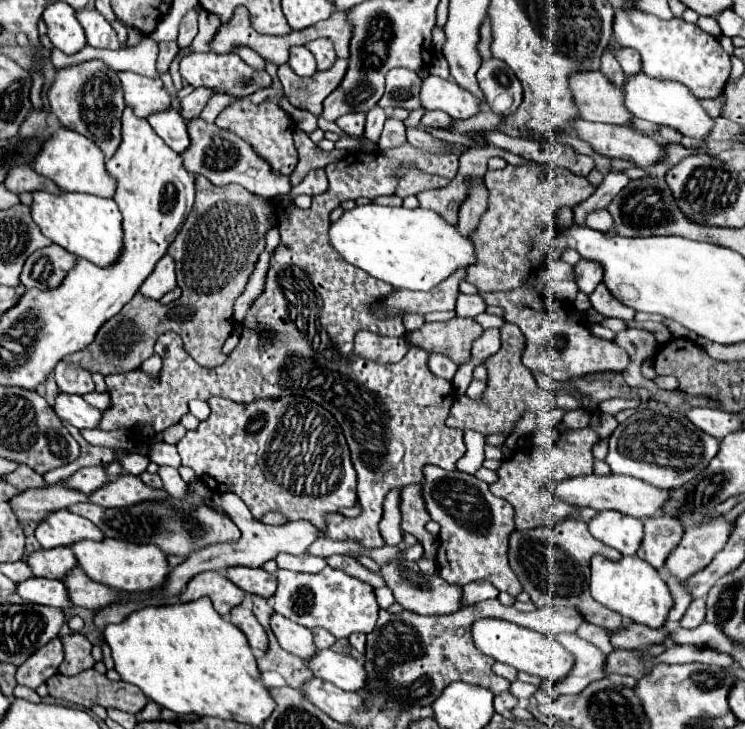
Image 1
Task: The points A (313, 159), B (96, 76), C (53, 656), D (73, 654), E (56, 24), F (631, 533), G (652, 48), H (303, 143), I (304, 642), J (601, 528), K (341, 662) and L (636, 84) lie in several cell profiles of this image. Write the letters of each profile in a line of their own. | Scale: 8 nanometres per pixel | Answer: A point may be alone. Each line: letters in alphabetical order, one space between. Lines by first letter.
A H
B
C
D
E
F J
G
I
K
L

